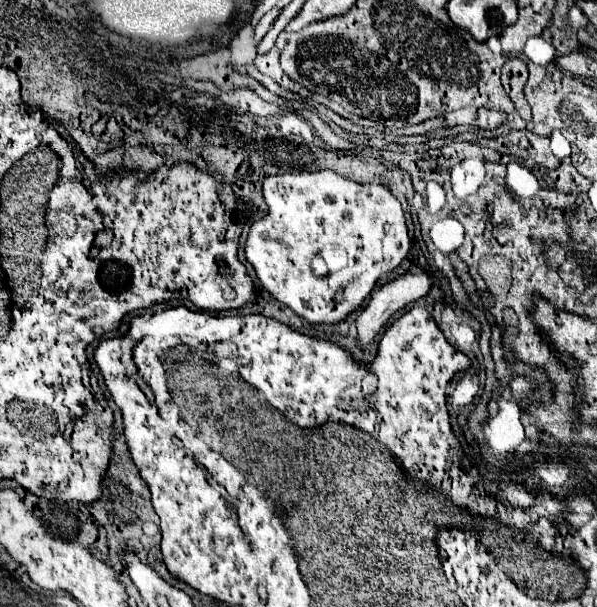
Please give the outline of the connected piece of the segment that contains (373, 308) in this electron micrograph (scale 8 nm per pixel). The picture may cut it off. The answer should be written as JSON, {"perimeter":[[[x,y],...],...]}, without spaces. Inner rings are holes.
{"perimeter":[[[413,266],[405,276],[399,276],[373,292],[371,302],[357,318],[357,346],[369,348],[385,322],[409,302],[423,298],[429,292],[429,286],[427,274]]]}

